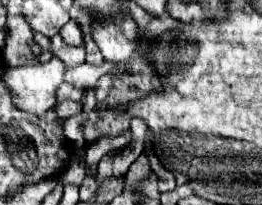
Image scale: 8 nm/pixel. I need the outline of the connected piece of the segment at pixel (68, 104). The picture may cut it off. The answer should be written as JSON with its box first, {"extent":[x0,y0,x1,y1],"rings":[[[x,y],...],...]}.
{"extent":[57,100,78,122],"rings":[[[63,100],[58,102],[57,116],[60,120],[62,120],[62,122],[65,122],[65,120],[76,114],[78,114],[78,103],[71,100]]]}

